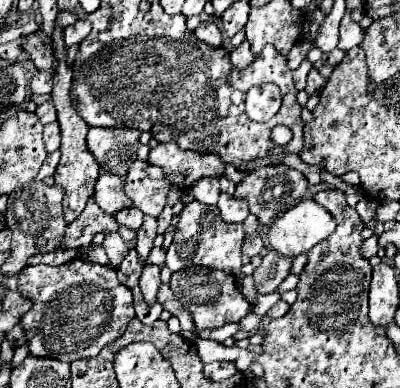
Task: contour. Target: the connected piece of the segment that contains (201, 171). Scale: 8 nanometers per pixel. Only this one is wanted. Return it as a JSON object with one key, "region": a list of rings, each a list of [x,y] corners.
{"region":[[[158,143],[150,149],[148,163],[160,167],[164,177],[184,189],[200,177],[220,177],[224,173],[224,163],[216,153],[194,153],[184,151],[176,143]]]}

